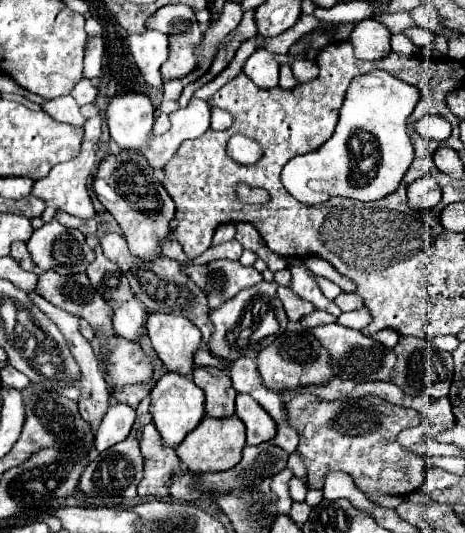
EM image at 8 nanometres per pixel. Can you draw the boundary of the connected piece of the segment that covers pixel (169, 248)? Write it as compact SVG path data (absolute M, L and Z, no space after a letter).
M165 239L165 243L161 243L163 247L161 247L161 255L165 255L165 257L171 257L171 259L175 259L175 261L179 261L179 263L189 263L191 265L191 259L183 253L183 249L181 249L181 245L177 243L177 241L173 241L173 239Z

